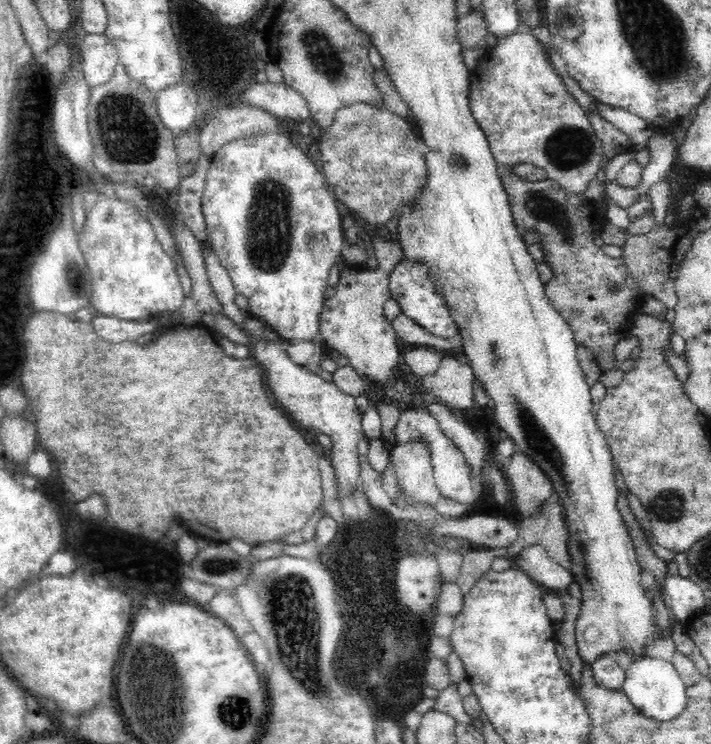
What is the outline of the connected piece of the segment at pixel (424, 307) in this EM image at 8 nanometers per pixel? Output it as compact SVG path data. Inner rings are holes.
M402 258L388 276L388 290L390 290L392 298L398 300L402 314L408 316L412 322L416 322L418 326L422 326L424 330L428 330L430 334L434 334L438 338L456 338L456 336L460 336L456 320L452 318L450 310L446 308L444 298L440 296L442 290L434 288L434 278L430 274L432 272L422 262Z

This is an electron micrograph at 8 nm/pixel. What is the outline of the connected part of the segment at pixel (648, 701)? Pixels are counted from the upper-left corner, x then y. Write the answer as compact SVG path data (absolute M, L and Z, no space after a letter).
M644 654L644 656L638 656L636 662L628 668L622 690L630 698L630 702L638 708L638 712L658 722L664 722L664 720L672 720L686 708L686 688L688 686L682 682L674 664Z

